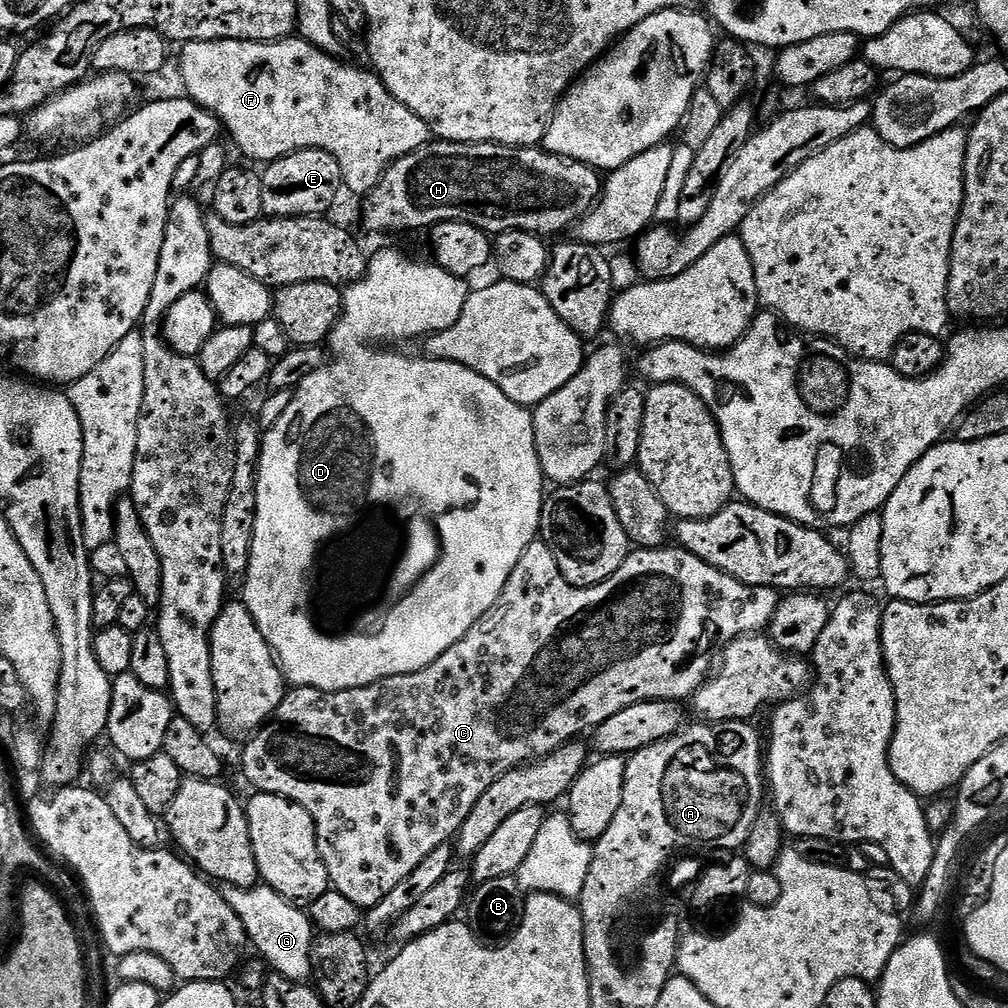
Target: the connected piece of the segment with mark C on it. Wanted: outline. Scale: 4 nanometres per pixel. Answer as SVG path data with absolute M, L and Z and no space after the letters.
M537 538L533 540L530 546L526 546L522 558L518 558L518 566L514 566L514 570L510 574L510 578L506 582L506 586L502 590L498 602L494 602L494 606L490 606L490 610L486 610L486 614L482 614L482 618L478 618L478 622L474 622L474 626L470 626L470 630L466 630L466 634L463 638L458 642L454 642L454 646L450 646L450 650L446 650L446 654L442 654L430 666L426 666L414 674L402 674L401 676L395 676L394 678L382 678L370 686L362 686L361 688L355 688L354 690L342 690L341 692L323 692L317 688L293 687L291 691L285 695L283 702L278 706L278 710L272 715L271 720L245 743L249 744L244 748L244 776L253 784L253 789L255 789L256 792L278 794L282 798L292 800L295 804L302 806L308 811L310 818L314 818L318 854L322 858L322 862L328 871L329 885L331 885L338 894L343 894L346 898L350 898L350 902L354 902L354 906L358 906L362 910L367 910L373 908L378 902L382 902L382 898L386 898L386 894L390 894L390 890L394 890L394 886L398 886L398 882L402 882L402 878L410 878L410 874L414 874L414 870L418 870L418 866L422 866L422 862L433 850L438 850L438 846L449 843L449 841L455 837L456 833L460 831L466 814L470 814L470 810L474 810L474 802L478 802L478 798L482 798L482 794L486 794L486 790L490 790L490 786L494 786L494 782L498 782L498 778L502 778L510 770L523 768L525 764L540 760L543 756L549 756L551 752L558 750L563 744L573 743L577 738L583 737L580 735L582 735L587 728L588 731L594 730L602 722L606 722L606 718L614 718L614 714L618 714L630 706L641 704L647 700L684 702L695 696L697 690L704 685L705 680L709 679L714 665L721 659L722 649L740 636L751 636L753 634L763 633L765 629L767 629L770 621L772 621L772 615L774 614L776 605L780 603L781 599L781 593L777 591L777 589L767 588L766 586L750 586L746 582L738 582L738 578L734 578L730 574L726 574L722 570L718 570L714 566L702 562L702 558L690 554L686 549L679 546L636 548L635 550L629 551L626 562L622 562L622 566L618 566L616 573L610 578L606 578L606 582L595 584L589 588L573 588L570 582L566 582L562 570L558 570L558 562L554 562L554 554L550 550L550 546L546 546L544 540Z

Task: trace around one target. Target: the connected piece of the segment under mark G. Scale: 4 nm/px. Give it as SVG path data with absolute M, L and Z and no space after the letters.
M267 886L254 888L223 889L226 902L230 902L230 910L242 918L242 926L248 935L249 945L257 948L259 959L275 975L290 978L303 984L312 980L312 946L314 929L312 919L301 905L292 903L282 894Z

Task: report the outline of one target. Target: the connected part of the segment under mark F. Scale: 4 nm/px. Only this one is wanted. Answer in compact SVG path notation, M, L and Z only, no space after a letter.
M299 38L267 40L266 42L258 42L257 40L189 40L181 48L184 49L180 52L180 76L184 79L185 90L188 91L185 92L187 99L192 100L199 108L204 108L215 114L220 119L226 136L229 136L240 147L242 155L249 156L252 160L271 162L307 148L326 150L326 154L335 158L342 170L344 188L347 191L357 192L357 197L363 198L368 195L370 190L374 190L374 186L378 186L382 174L394 161L414 150L423 148L425 144L429 143L430 133L426 122L422 122L422 118L418 118L418 114L414 114L414 110L402 106L402 102L398 102L398 98L394 98L394 94L390 94L390 90L386 90L386 86L375 71L363 72L362 69L355 68L352 64L340 64L344 62L335 56L326 55L322 50L318 50L305 40Z

